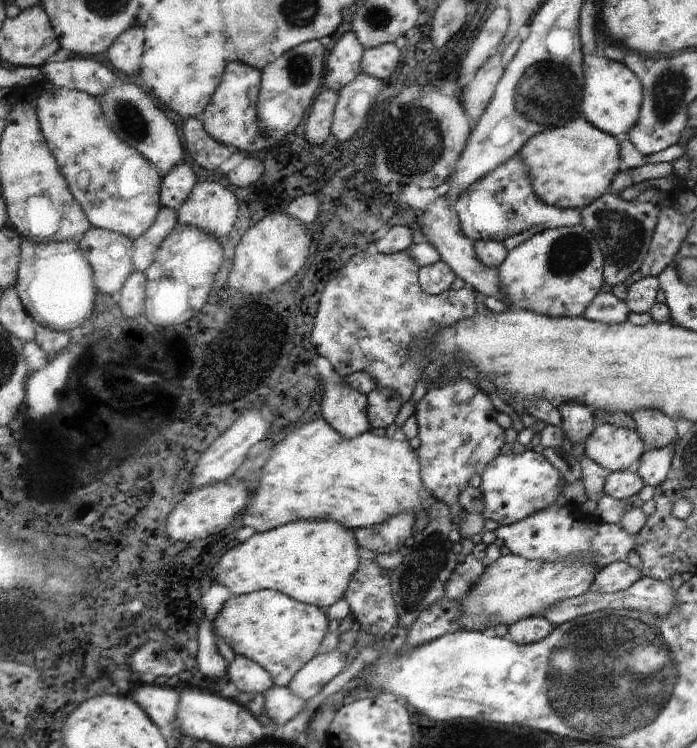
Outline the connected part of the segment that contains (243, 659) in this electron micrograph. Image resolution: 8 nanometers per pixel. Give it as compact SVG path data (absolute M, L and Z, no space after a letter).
M235 656L235 660L229 664L227 678L239 692L267 694L275 686L275 678L271 676L271 672L247 656Z

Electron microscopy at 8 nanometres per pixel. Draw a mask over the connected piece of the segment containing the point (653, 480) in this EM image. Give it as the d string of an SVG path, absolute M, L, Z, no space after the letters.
M675 442L667 444L665 448L659 448L659 450L647 450L643 460L635 468L635 474L639 478L643 478L645 486L657 488L659 484L663 484L667 480L673 456L675 456Z

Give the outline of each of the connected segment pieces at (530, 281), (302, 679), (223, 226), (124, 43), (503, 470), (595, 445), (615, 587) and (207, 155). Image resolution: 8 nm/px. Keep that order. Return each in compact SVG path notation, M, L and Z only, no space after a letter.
M581 222L571 228L555 228L555 230L543 230L525 242L517 244L513 250L509 250L505 262L497 268L499 280L509 294L507 308L513 310L527 310L541 316L561 316L561 318L579 318L583 316L587 304L599 294L599 290L605 290L603 286L603 266L605 258L599 248L597 236L587 230Z
M333 650L329 654L319 654L311 664L307 664L297 678L293 680L293 684L289 686L291 692L299 694L301 698L313 700L315 696L319 696L323 692L323 688L335 680L339 674L343 674L347 668L347 654Z
M199 182L177 212L179 224L199 226L225 240L239 218L239 202L223 182Z
M135 26L121 34L121 38L109 50L109 58L117 70L135 74L141 70L141 56L145 56L145 26Z
M525 450L521 454L507 454L493 458L487 468L481 472L481 496L483 496L483 512L481 516L497 522L499 526L519 524L537 512L545 512L553 506L559 490L561 476L553 476L553 466L533 450Z
M597 424L585 440L585 456L605 470L629 470L629 466L641 456L643 440L635 430L615 428L609 424Z
M627 560L613 562L613 564L603 566L601 570L597 570L595 582L593 582L593 586L589 590L591 592L599 592L599 594L619 592L619 590L631 588L641 578L643 578L643 572L633 568L633 566L629 566Z
M185 118L183 124L185 124L183 126L183 136L185 136L185 142L187 142L187 152L191 154L191 158L201 168L215 170L223 162L229 162L229 158L233 156L235 148L229 146L229 144L223 144L217 138L213 138L205 130L203 120L199 120L199 118Z

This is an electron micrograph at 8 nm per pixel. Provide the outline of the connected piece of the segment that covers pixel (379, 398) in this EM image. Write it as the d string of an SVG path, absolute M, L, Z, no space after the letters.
M377 388L369 394L369 422L373 428L389 428L401 410L403 396L393 388Z

